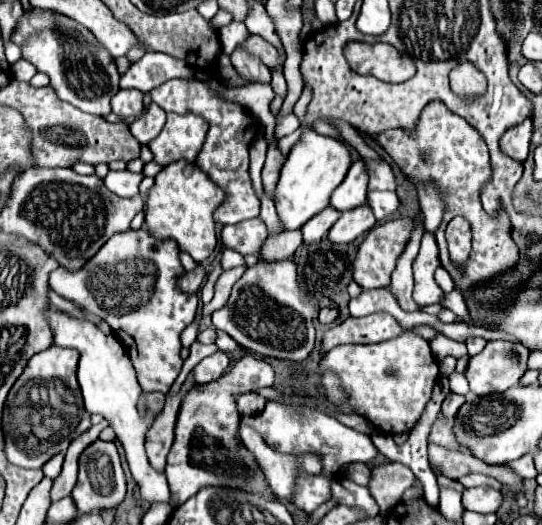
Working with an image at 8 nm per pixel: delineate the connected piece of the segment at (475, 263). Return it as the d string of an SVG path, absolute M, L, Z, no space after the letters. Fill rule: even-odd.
M443 192L445 196L445 216L443 216L443 224L441 228L435 232L435 240L437 240L437 246L439 246L439 258L441 258L441 266L451 274L451 278L455 280L455 286L465 292L469 286L481 282L481 280L489 280L489 278L495 278L497 274L503 274L507 270L511 270L517 260L519 260L519 250L517 250L517 244L513 242L511 238L511 232L509 232L509 218L505 212L499 214L499 218L491 218L485 214L485 210L482 204L473 206L473 200L469 200L467 196L459 196L459 192L449 192L448 196ZM455 216L463 216L469 220L471 224L471 232L473 232L473 248L471 248L471 258L467 260L467 268L465 272L461 268L457 268L449 256L449 248L447 248L447 240L445 240L445 228L447 224L455 218Z

